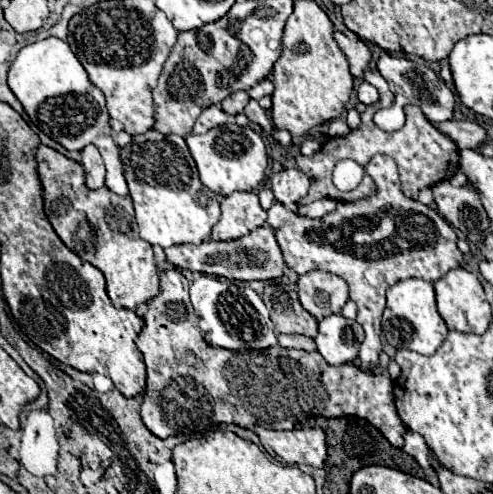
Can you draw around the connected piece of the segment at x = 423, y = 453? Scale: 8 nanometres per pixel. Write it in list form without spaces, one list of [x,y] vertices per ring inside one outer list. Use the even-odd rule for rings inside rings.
[[[407,431],[403,439],[405,439],[403,451],[409,453],[411,457],[415,457],[421,467],[431,467],[431,461],[429,461],[429,447],[425,445],[425,439],[423,439],[419,433],[413,433],[413,431]]]

